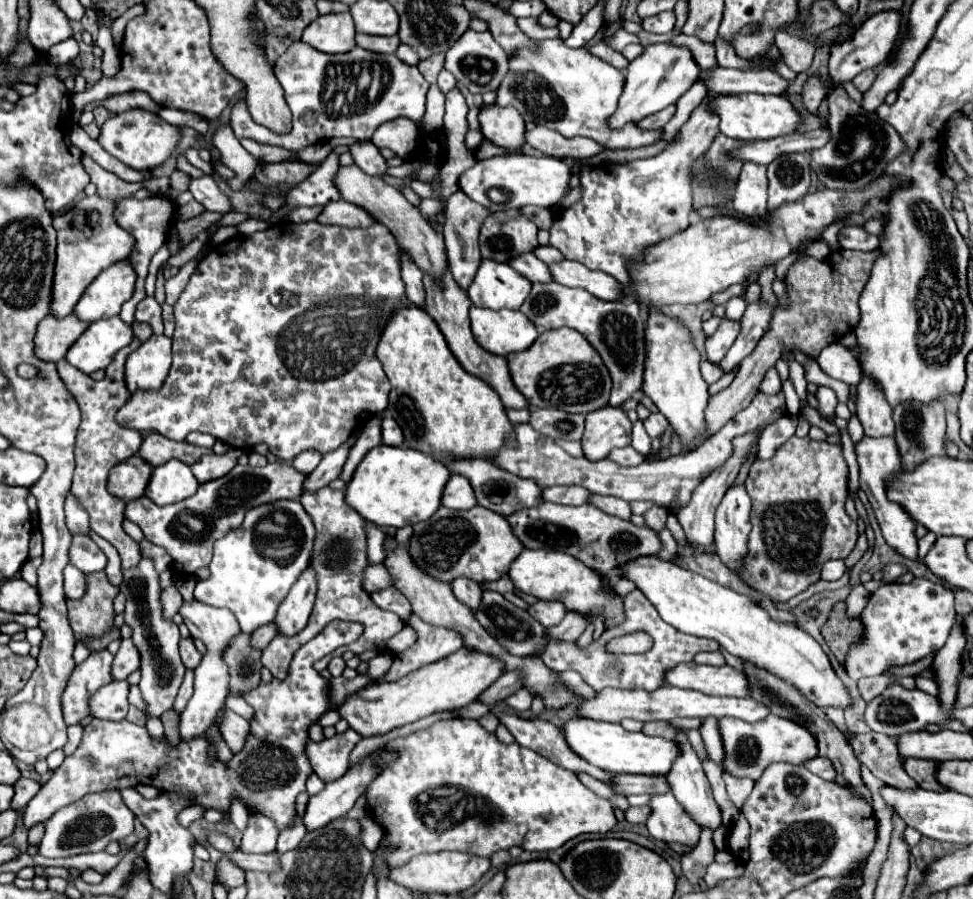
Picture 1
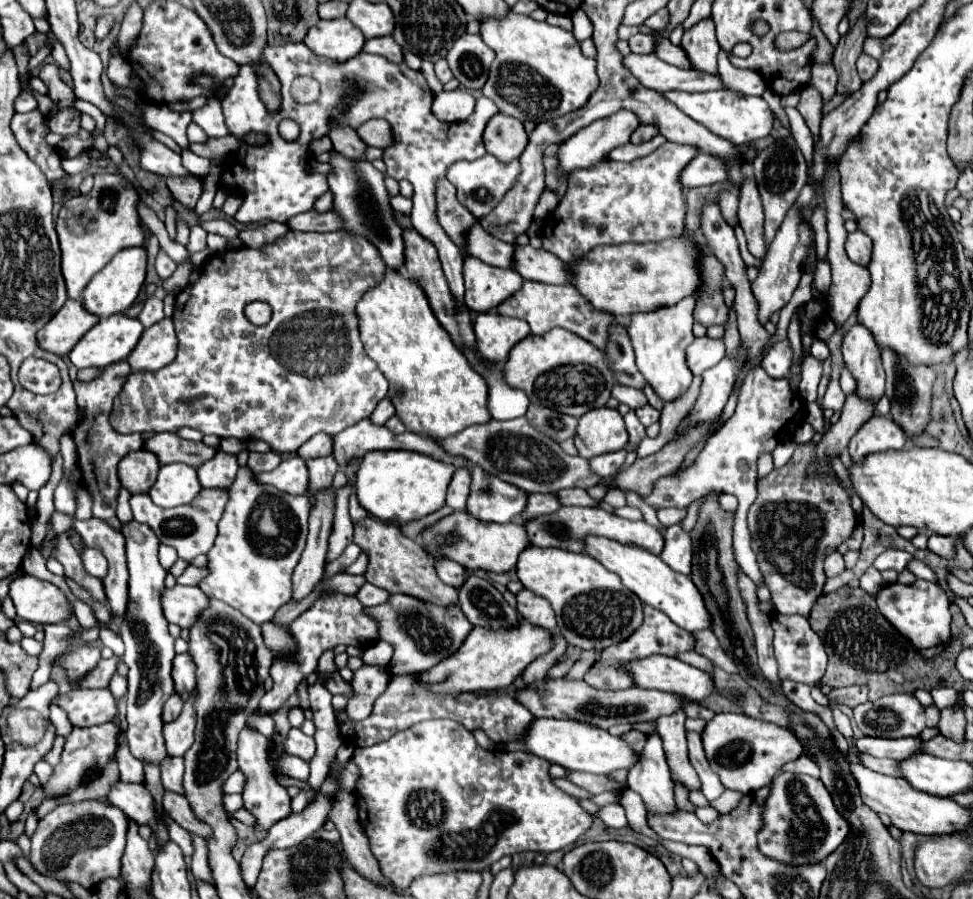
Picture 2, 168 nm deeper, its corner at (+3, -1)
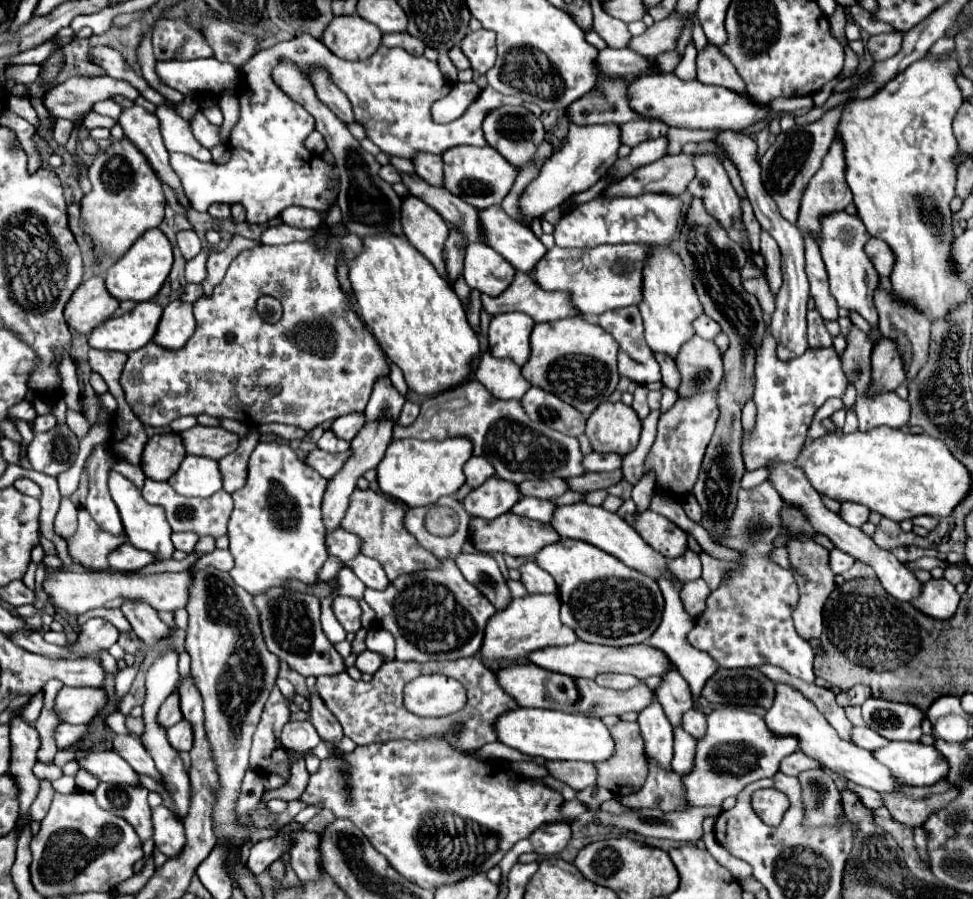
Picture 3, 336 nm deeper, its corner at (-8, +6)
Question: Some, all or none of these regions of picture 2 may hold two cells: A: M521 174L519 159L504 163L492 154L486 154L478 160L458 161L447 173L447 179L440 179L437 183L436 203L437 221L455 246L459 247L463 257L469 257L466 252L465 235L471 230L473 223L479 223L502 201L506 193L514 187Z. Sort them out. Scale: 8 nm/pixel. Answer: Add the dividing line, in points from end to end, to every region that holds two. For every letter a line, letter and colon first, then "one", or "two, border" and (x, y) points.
A: two, border (446, 179), (455, 188), (457, 199), (479, 220)

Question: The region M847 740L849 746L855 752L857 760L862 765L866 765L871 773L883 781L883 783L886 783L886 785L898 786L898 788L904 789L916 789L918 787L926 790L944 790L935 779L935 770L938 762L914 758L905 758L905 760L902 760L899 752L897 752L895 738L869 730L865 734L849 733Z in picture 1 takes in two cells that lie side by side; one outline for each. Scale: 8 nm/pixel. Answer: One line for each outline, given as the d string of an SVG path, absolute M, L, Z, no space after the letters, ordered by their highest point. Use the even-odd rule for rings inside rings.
M869 730L865 734L847 735L849 746L857 760L866 765L883 783L904 789L916 789L916 783L907 776L902 758L897 752L895 738Z
M905 758L902 765L907 772L907 776L914 780L918 788L926 790L944 790L935 779L937 761L928 759Z

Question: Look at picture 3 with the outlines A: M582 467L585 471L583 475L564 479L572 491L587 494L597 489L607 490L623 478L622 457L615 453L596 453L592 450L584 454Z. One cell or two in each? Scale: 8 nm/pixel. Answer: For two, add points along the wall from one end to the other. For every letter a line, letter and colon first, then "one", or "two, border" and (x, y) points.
A: two, border (620, 469), (602, 471), (585, 472)

